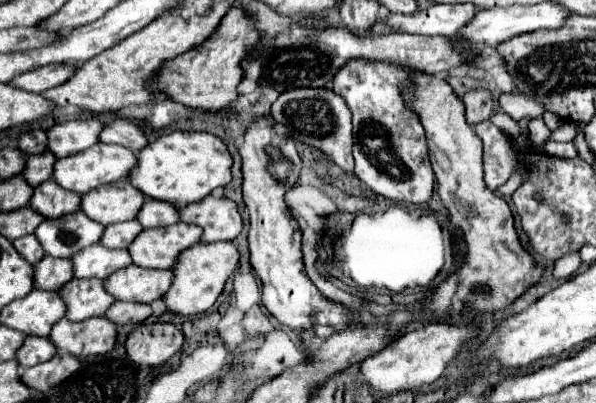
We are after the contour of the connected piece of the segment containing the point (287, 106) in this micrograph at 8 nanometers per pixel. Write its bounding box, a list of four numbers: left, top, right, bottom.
[272,88,354,172]

